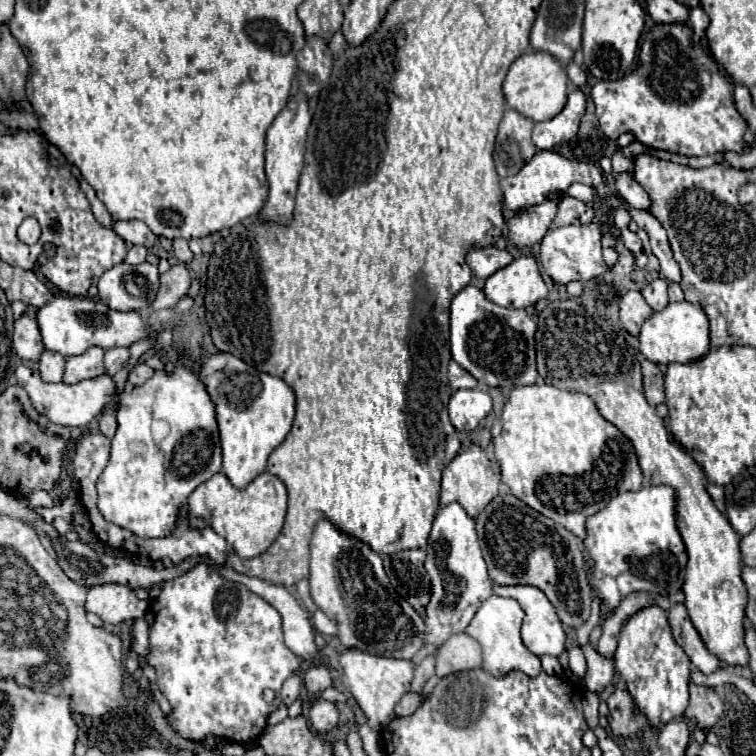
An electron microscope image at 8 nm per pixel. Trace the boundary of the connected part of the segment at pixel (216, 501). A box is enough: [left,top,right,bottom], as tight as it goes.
[186,472,286,558]

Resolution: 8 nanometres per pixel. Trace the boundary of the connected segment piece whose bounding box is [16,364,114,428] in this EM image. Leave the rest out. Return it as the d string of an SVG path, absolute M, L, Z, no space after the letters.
M20 364L16 368L16 380L18 380L18 386L22 386L28 396L30 396L30 402L32 406L42 414L46 416L50 422L54 424L62 424L62 426L86 426L90 420L94 420L106 406L108 402L112 400L114 396L114 380L112 376L108 374L102 374L94 380L80 380L76 384L66 384L66 382L44 382L38 374L38 370L26 366L26 364Z

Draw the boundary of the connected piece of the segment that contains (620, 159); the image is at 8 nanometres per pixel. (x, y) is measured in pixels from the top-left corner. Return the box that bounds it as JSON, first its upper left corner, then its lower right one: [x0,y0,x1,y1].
[612,146,634,174]

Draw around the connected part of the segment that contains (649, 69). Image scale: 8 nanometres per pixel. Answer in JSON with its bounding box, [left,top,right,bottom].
[592,24,748,156]

